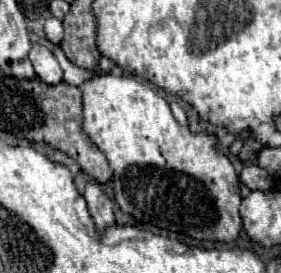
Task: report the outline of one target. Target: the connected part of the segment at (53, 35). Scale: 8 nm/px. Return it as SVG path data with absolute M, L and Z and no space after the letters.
M55 17L47 19L47 21L45 21L45 35L47 35L47 39L49 39L51 43L57 45L57 43L63 39L63 25L61 25L61 21L55 19Z

